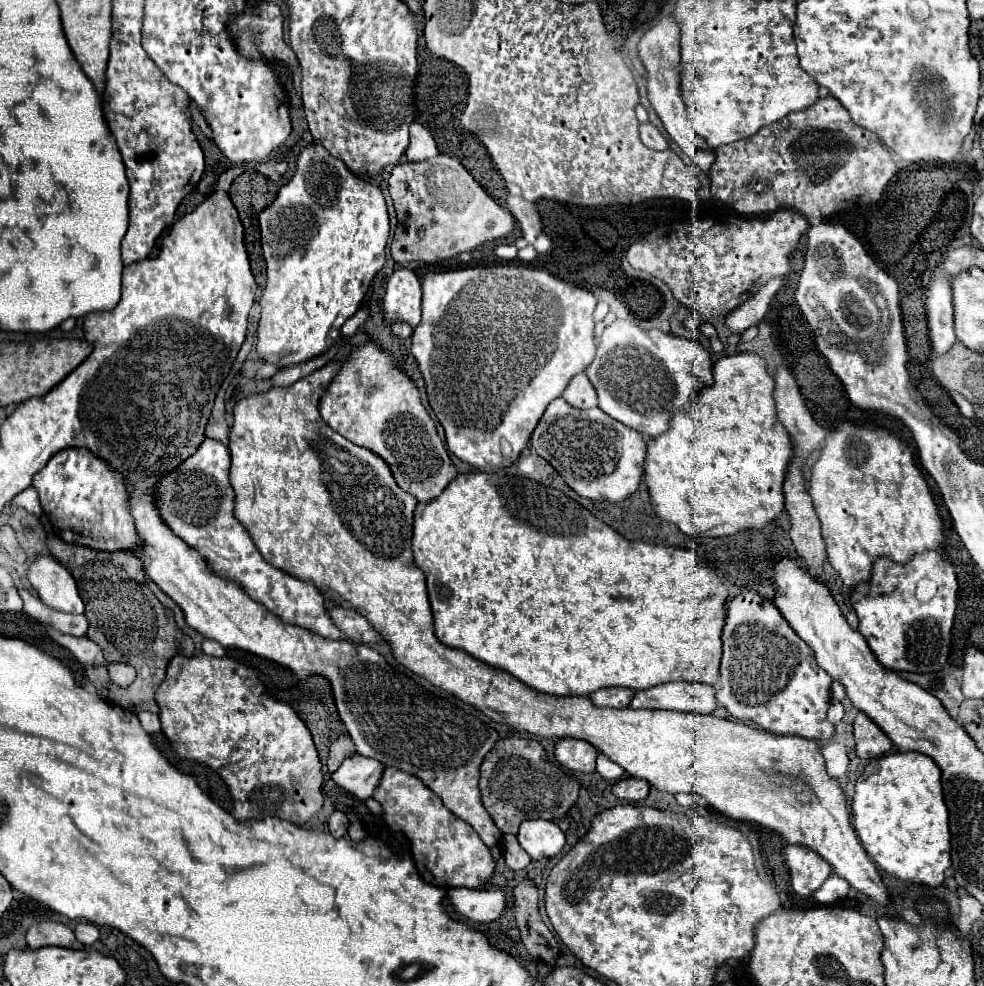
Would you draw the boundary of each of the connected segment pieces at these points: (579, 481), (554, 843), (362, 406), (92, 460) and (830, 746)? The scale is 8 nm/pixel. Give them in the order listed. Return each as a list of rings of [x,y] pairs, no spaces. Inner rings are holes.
[[[563,398],[553,400],[531,436],[531,446],[583,498],[609,502],[625,500],[639,488],[643,476],[643,436],[613,420],[597,406],[579,410],[569,406]]]
[[[525,820],[519,826],[517,840],[531,860],[557,856],[565,846],[563,830],[551,820]]]
[[[375,342],[359,346],[345,360],[341,372],[335,376],[325,396],[321,398],[321,416],[333,430],[343,434],[347,440],[365,446],[375,454],[381,454],[381,458],[391,466],[397,484],[405,492],[413,494],[419,502],[435,500],[447,488],[447,484],[457,476],[457,470],[451,464],[449,454],[437,434],[435,422],[431,420],[431,416],[421,404],[417,386],[399,370],[391,354],[385,354]]]
[[[69,448],[57,452],[51,462],[35,476],[33,488],[39,492],[41,508],[53,528],[53,532],[77,546],[89,546],[93,550],[129,550],[133,552],[141,540],[137,540],[135,522],[129,510],[129,498],[133,498],[133,486],[121,478],[109,462],[95,458],[91,450]]]
[[[827,742],[821,746],[821,754],[825,758],[827,764],[827,774],[833,778],[843,778],[847,768],[849,768],[849,758],[847,758],[847,750],[841,744],[835,742]]]

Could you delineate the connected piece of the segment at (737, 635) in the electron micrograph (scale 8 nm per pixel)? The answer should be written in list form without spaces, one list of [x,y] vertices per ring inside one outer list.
[[[743,590],[727,604],[723,660],[717,700],[729,716],[773,734],[829,740],[835,732],[827,720],[833,678],[815,662],[813,650],[791,630],[775,604],[753,590]]]

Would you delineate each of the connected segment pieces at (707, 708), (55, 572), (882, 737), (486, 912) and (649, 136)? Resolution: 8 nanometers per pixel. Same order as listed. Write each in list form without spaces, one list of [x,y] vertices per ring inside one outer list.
[[[669,682],[657,684],[647,690],[639,690],[631,700],[631,708],[713,714],[717,708],[717,700],[715,688],[709,684]]]
[[[39,556],[31,564],[27,578],[45,606],[67,614],[83,614],[83,600],[75,580],[65,566],[55,562],[55,558]]]
[[[857,714],[853,722],[853,736],[855,736],[855,754],[861,760],[873,760],[891,750],[891,740],[885,732],[879,730],[875,722],[871,722],[865,714]]]
[[[451,888],[447,898],[455,912],[475,924],[487,924],[497,920],[505,910],[505,894],[501,890],[469,890]]]
[[[651,122],[639,124],[639,136],[641,136],[641,142],[647,148],[651,148],[651,150],[667,150],[667,140],[661,136],[661,132]]]

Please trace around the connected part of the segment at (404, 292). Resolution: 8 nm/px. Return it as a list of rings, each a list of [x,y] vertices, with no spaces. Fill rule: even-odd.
[[[399,268],[389,278],[385,298],[383,298],[383,322],[385,326],[391,326],[395,322],[405,322],[411,328],[415,328],[421,322],[421,282],[413,270]]]

